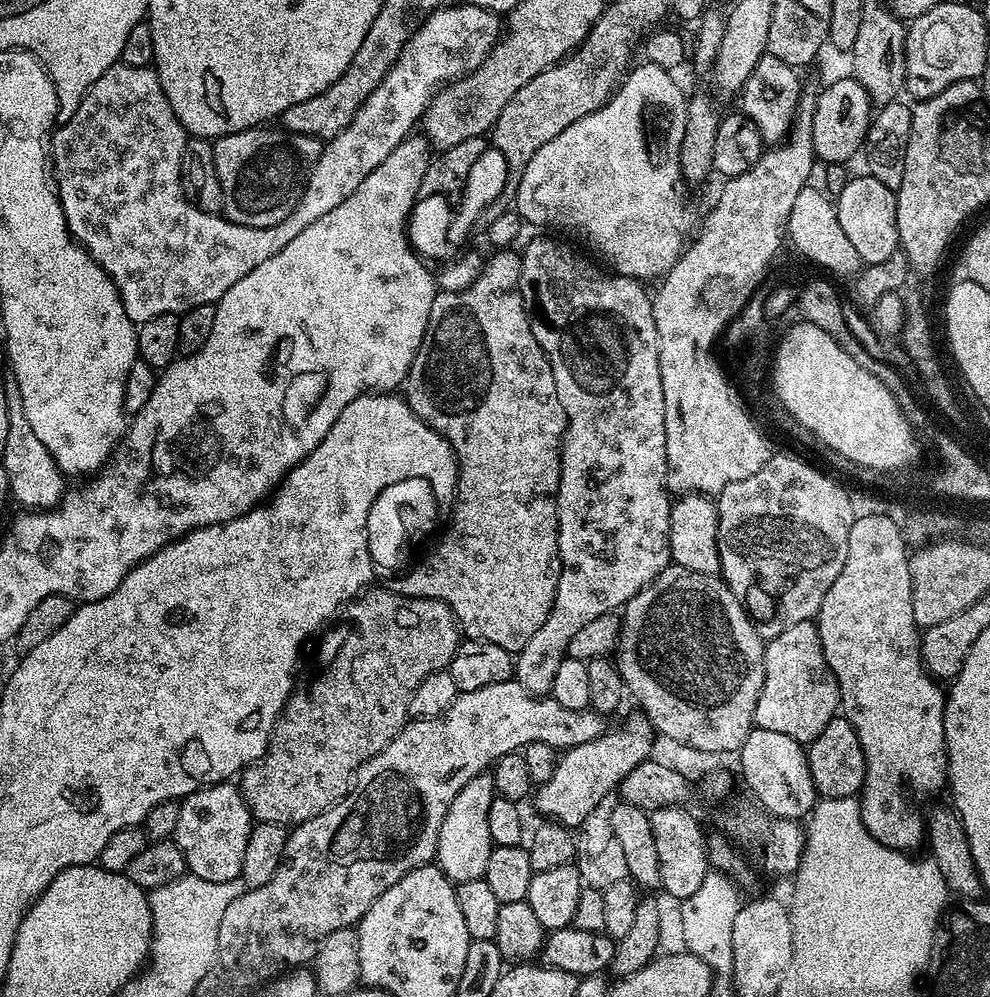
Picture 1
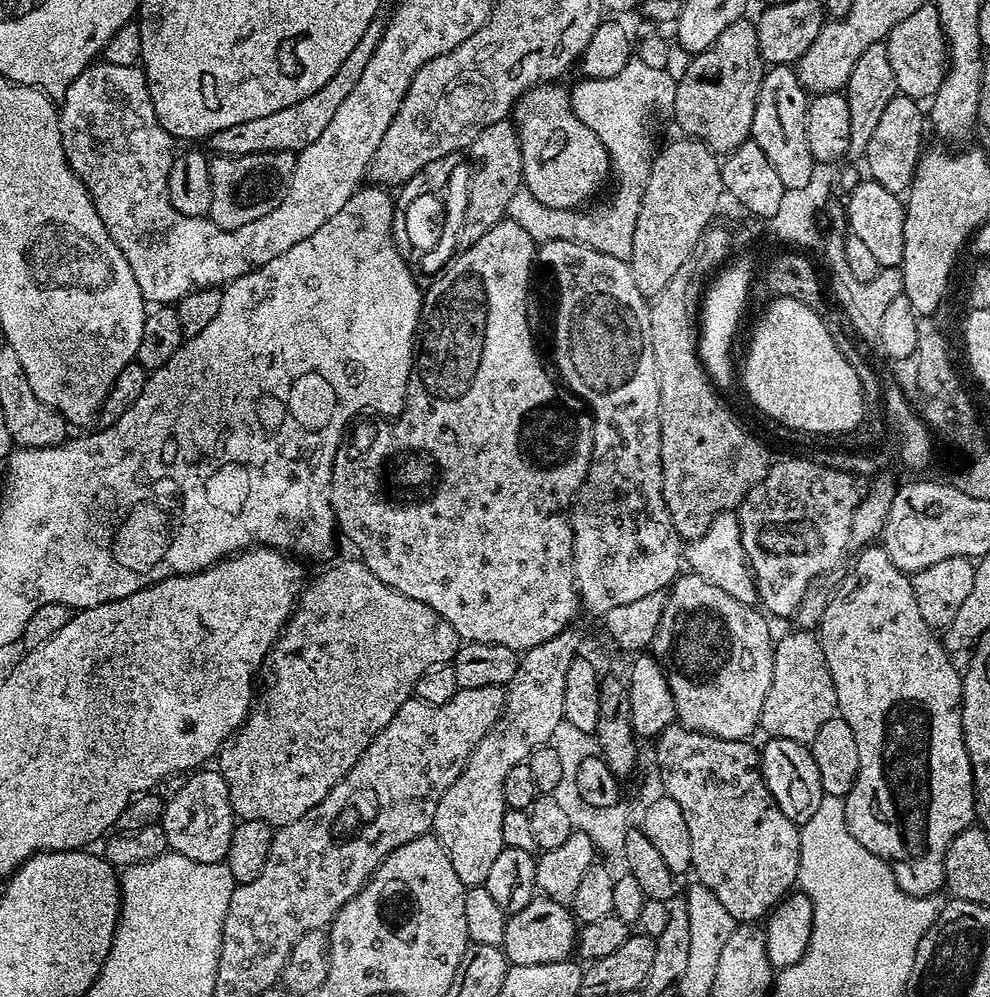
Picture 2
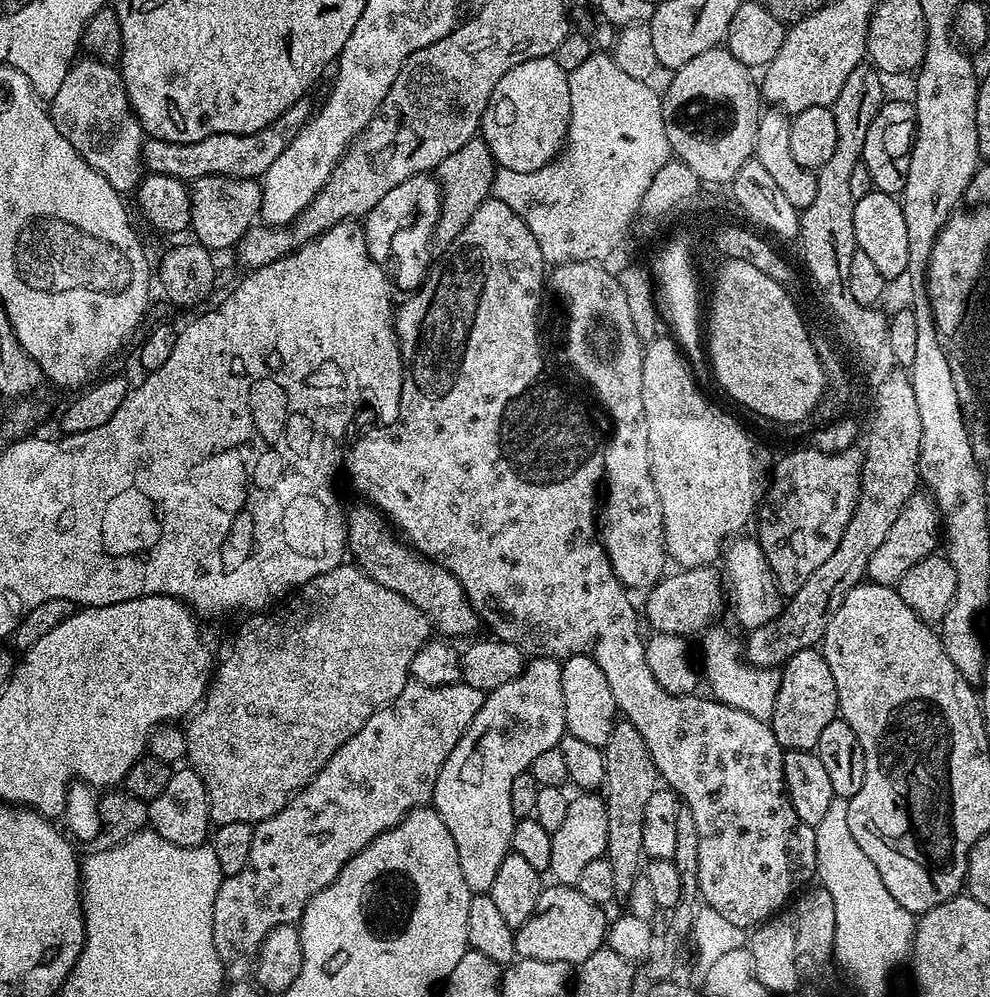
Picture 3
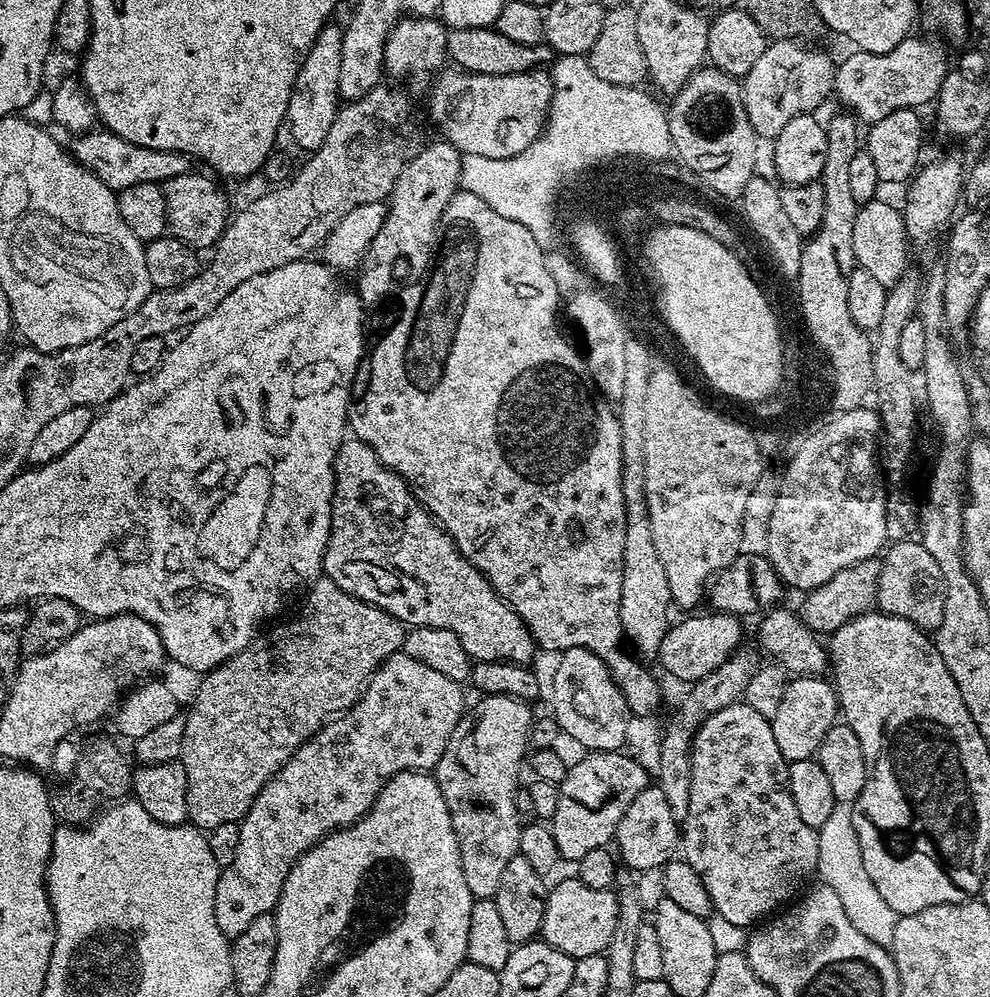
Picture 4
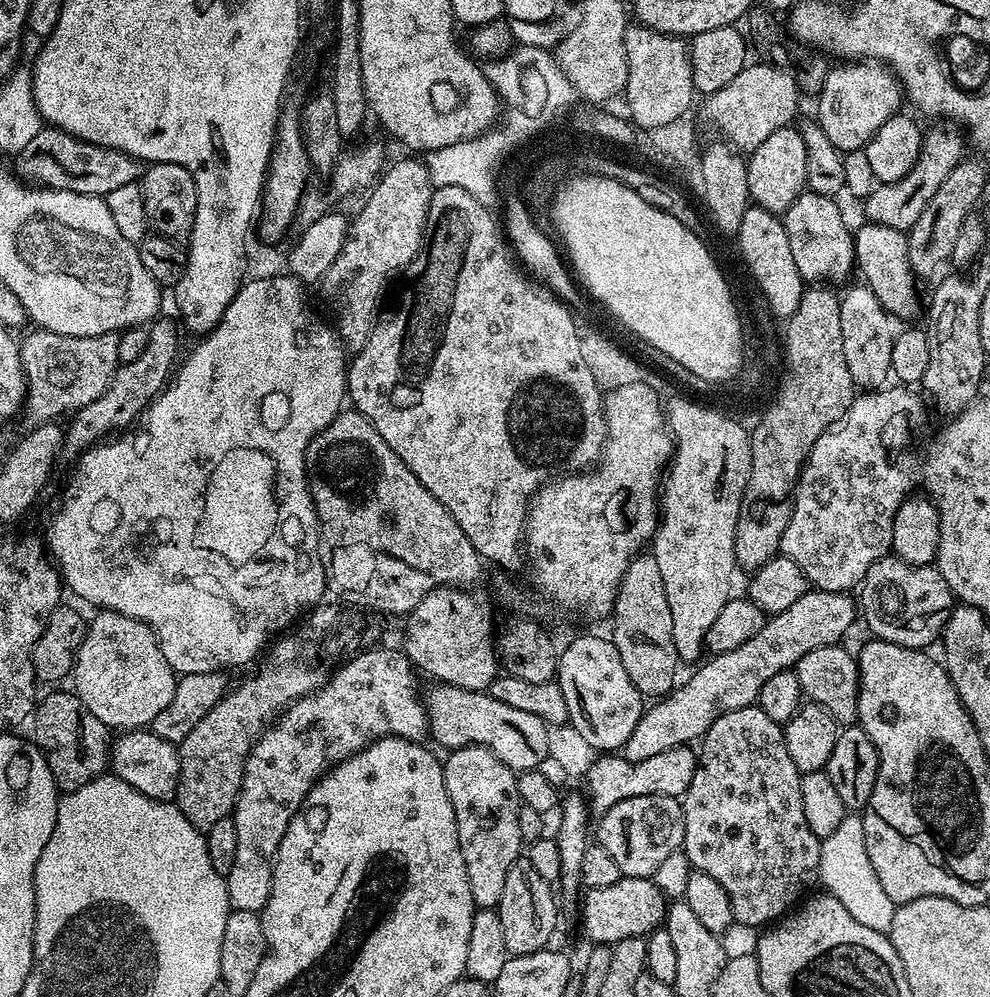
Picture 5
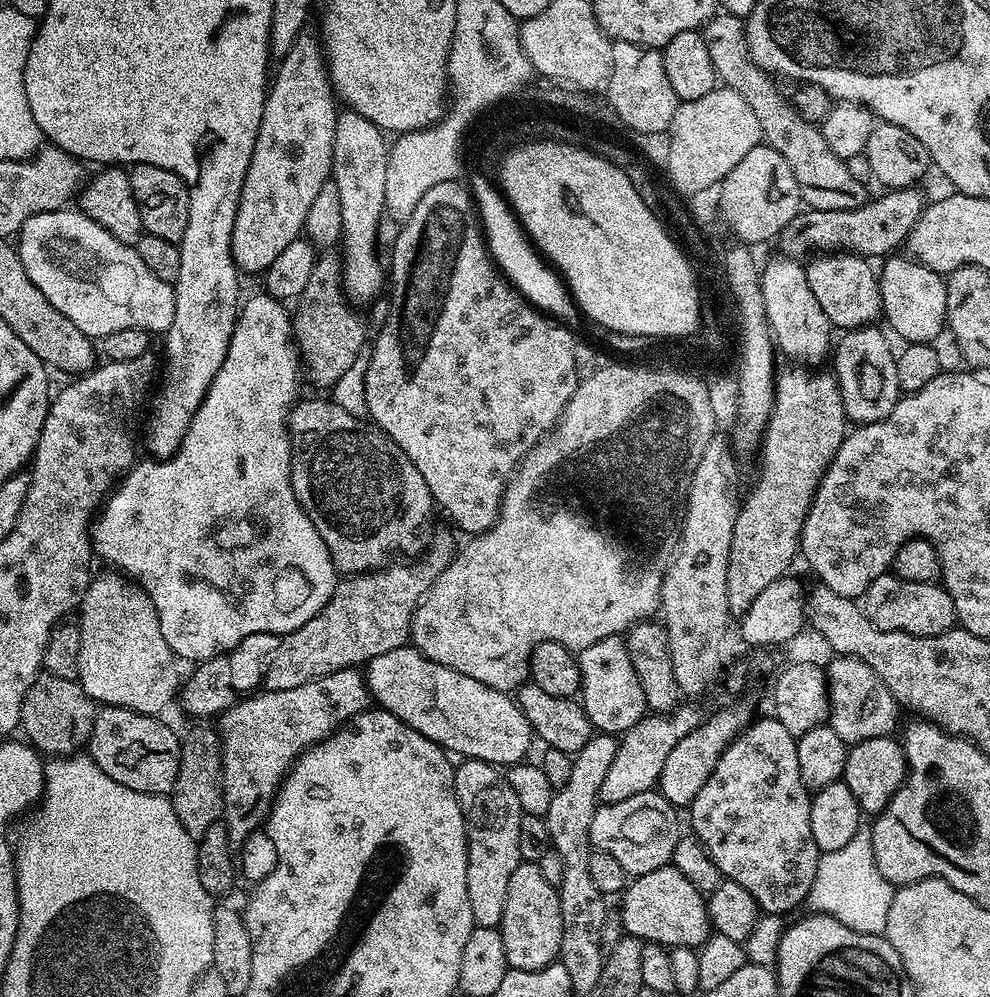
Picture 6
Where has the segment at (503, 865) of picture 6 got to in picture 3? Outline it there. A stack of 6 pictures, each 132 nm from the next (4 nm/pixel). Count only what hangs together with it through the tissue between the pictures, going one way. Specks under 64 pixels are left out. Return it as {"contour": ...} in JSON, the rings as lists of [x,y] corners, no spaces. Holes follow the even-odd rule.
{"contour":[[[542,656],[529,659],[518,678],[510,678],[506,686],[498,686],[485,695],[478,714],[474,714],[462,738],[458,738],[454,750],[450,750],[450,758],[446,758],[438,774],[430,804],[442,822],[446,822],[450,838],[454,838],[454,846],[458,850],[458,866],[462,866],[462,878],[474,894],[491,893],[494,877],[512,851],[512,835],[518,819],[514,810],[510,810],[510,786],[514,783],[514,778],[529,771],[532,760],[538,758],[538,754],[557,747],[565,733],[562,664],[553,657]]]}

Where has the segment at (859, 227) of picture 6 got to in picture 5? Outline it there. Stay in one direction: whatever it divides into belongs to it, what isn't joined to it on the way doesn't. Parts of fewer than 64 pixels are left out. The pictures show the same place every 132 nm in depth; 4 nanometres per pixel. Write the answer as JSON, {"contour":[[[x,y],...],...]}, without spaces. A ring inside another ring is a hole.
{"contour":[[[940,122],[937,125],[937,128],[932,128],[929,132],[927,129],[923,133],[924,144],[920,148],[918,162],[914,162],[910,174],[893,184],[880,184],[863,201],[864,212],[868,215],[865,217],[871,223],[907,233],[908,229],[914,226],[914,222],[922,218],[922,210],[930,206],[930,198],[938,194],[942,182],[946,182],[946,177],[950,175],[950,170],[954,170],[954,166],[958,166],[960,161],[965,159],[965,135],[951,123]]]}

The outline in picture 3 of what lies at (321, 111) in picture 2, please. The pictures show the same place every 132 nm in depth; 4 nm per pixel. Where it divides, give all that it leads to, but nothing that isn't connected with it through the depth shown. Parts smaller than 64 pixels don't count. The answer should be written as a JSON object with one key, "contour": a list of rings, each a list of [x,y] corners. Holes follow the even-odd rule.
{"contour":[[[307,99],[294,102],[294,106],[290,106],[290,110],[286,110],[278,119],[270,122],[270,126],[266,126],[254,134],[210,134],[198,142],[166,142],[165,140],[145,139],[142,153],[143,167],[149,173],[166,174],[170,178],[178,178],[185,182],[207,176],[229,176],[235,180],[263,178],[266,170],[270,170],[270,166],[278,158],[278,154],[282,154],[282,150],[286,150],[286,146],[290,146],[290,142],[294,142],[294,138],[302,130],[309,116],[313,115],[313,105],[310,106],[308,103]]]}

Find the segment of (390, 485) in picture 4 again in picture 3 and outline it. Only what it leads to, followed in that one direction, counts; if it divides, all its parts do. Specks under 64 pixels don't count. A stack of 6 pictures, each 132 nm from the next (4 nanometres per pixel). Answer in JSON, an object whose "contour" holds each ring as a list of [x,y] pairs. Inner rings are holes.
{"contour":[[[367,502],[346,512],[346,548],[356,567],[382,586],[402,594],[418,610],[422,610],[441,637],[471,637],[475,628],[481,627],[479,616],[466,598],[464,588],[441,564],[435,564],[427,556],[420,555],[411,544],[405,542],[390,527],[387,520]]]}

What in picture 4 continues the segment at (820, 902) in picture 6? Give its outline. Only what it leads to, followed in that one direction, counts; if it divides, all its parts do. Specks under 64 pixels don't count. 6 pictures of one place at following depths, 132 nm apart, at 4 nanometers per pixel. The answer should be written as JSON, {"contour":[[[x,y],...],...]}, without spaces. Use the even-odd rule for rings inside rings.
{"contour":[[[837,804],[834,814],[826,820],[826,826],[818,829],[818,866],[816,867],[819,879],[842,898],[842,906],[846,906],[846,918],[866,938],[885,946],[891,945],[894,938],[894,926],[897,922],[897,915],[886,901],[882,894],[870,882],[870,874],[866,874],[866,866],[862,864],[862,850],[858,844],[858,834],[854,828],[854,818],[851,807],[847,804]]]}

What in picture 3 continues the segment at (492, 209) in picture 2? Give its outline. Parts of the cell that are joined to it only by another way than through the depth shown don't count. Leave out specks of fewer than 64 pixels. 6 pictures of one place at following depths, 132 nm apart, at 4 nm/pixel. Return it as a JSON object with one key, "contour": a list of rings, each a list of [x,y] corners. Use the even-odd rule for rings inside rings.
{"contour":[[[473,138],[462,146],[450,158],[446,158],[439,166],[438,181],[443,188],[441,198],[441,216],[435,228],[435,239],[437,241],[451,242],[454,237],[462,232],[462,226],[474,216],[474,210],[482,206],[484,200],[493,195],[493,184],[498,165],[488,149],[488,143],[483,138]]]}

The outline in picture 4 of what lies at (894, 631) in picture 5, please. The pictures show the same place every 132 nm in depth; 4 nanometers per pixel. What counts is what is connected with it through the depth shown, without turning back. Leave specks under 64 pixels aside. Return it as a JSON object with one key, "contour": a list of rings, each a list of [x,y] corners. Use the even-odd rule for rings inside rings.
{"contour":[[[898,540],[883,553],[875,607],[885,616],[897,616],[921,630],[935,630],[940,625],[944,613],[944,579],[938,562],[934,562],[923,542]]]}

